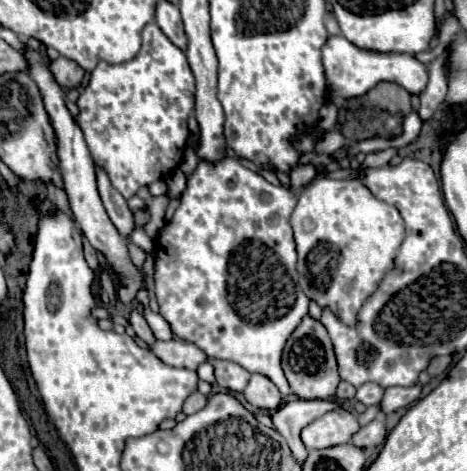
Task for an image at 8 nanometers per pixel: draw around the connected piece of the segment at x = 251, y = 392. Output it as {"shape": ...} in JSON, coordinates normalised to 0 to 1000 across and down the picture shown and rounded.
{"shape":[[[537,796],[537,809],[529,817],[529,826],[520,830],[520,843],[542,860],[542,864],[555,864],[555,868],[572,868],[572,873],[585,873],[602,860],[602,834],[593,826],[593,817],[567,800],[567,796]]]}

